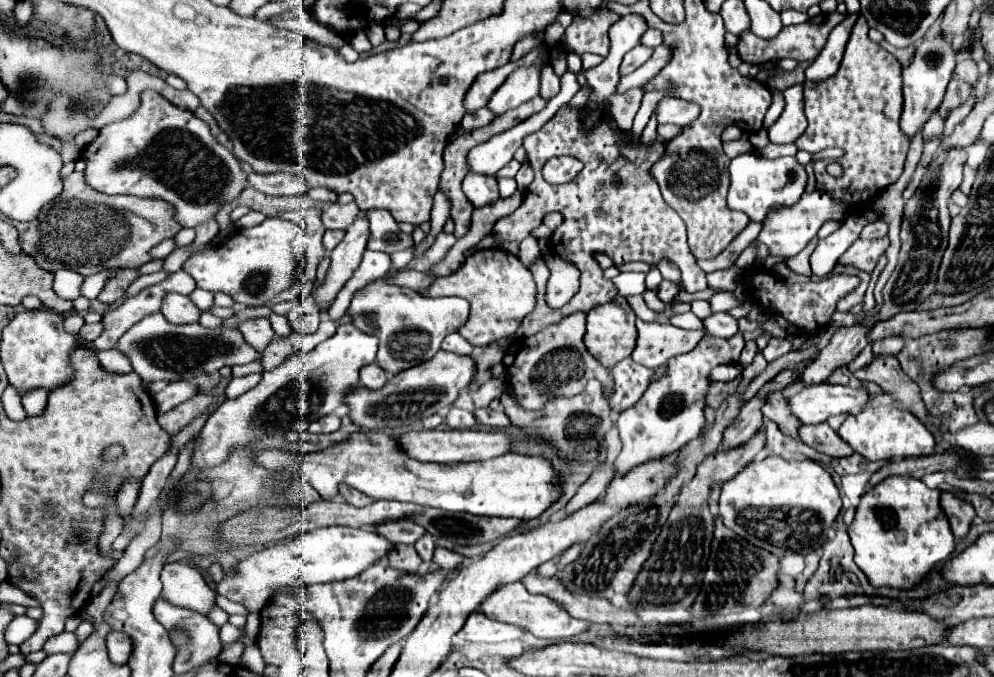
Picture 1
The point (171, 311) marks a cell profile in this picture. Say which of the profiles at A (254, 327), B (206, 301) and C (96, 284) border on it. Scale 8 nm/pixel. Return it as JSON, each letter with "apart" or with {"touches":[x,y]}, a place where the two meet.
{"A":"apart","B":{"touches":[195,304]},"C":"apart"}

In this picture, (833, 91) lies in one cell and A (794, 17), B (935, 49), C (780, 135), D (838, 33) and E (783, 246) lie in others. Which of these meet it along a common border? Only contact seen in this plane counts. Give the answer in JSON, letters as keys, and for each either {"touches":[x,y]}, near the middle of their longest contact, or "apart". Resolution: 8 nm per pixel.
{"A":"apart","B":{"touches":[902,105]},"C":{"touches":[804,112]},"D":{"touches":[841,58]},"E":{"touches":[834,200]}}

